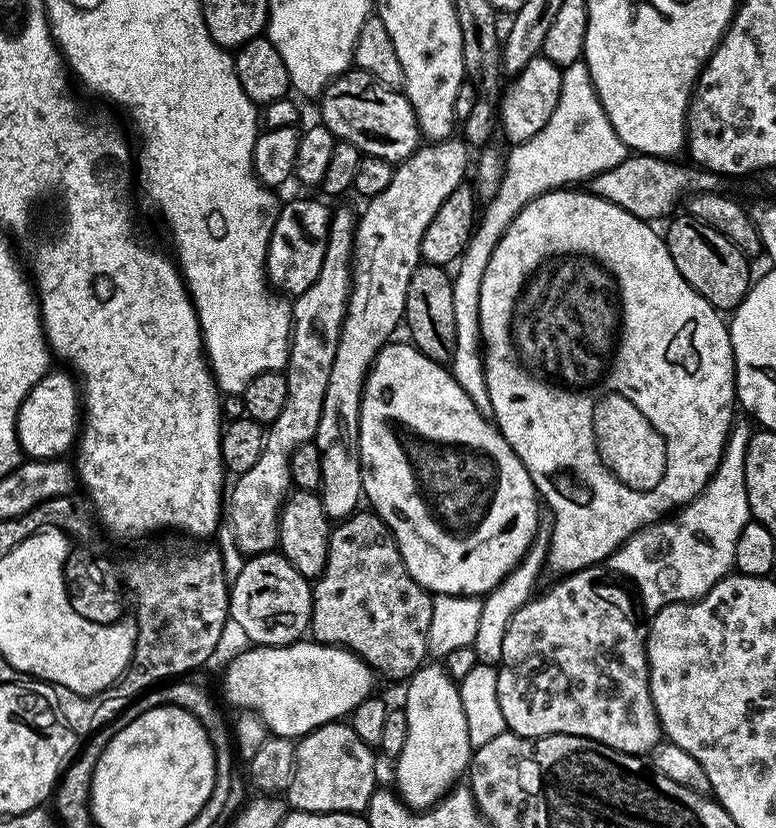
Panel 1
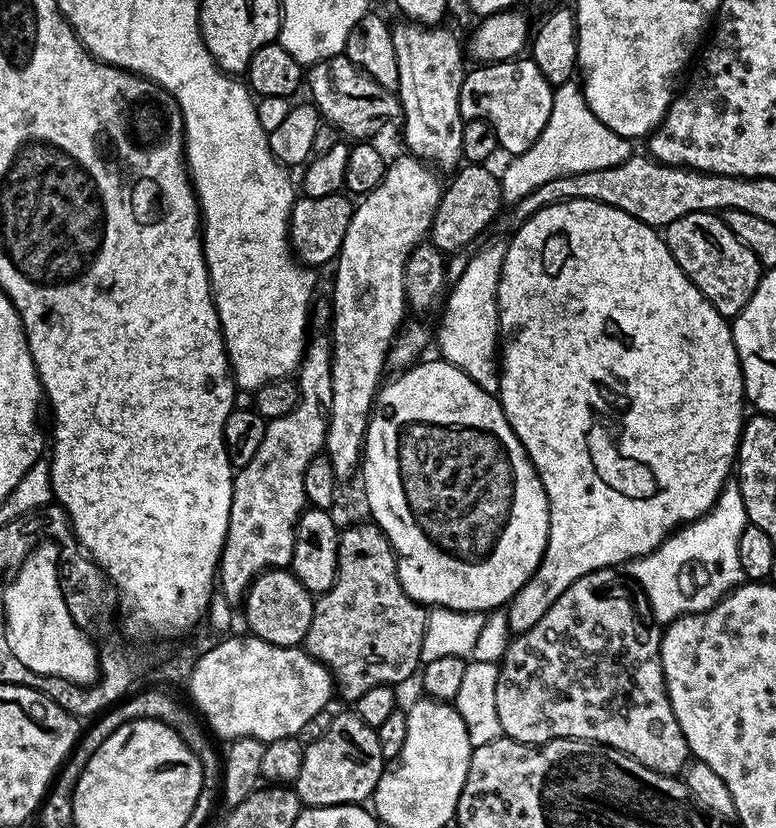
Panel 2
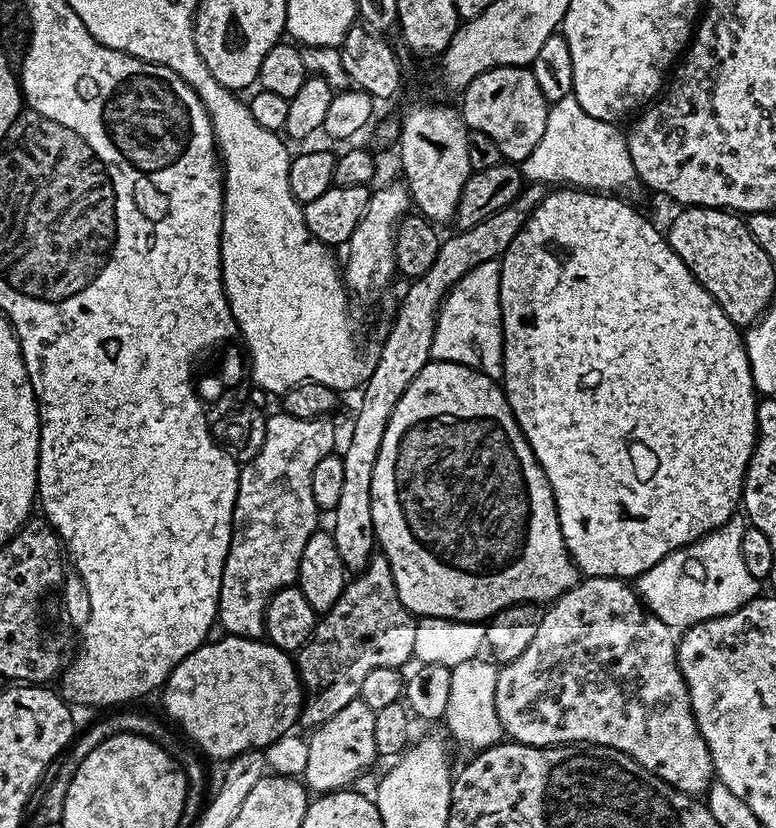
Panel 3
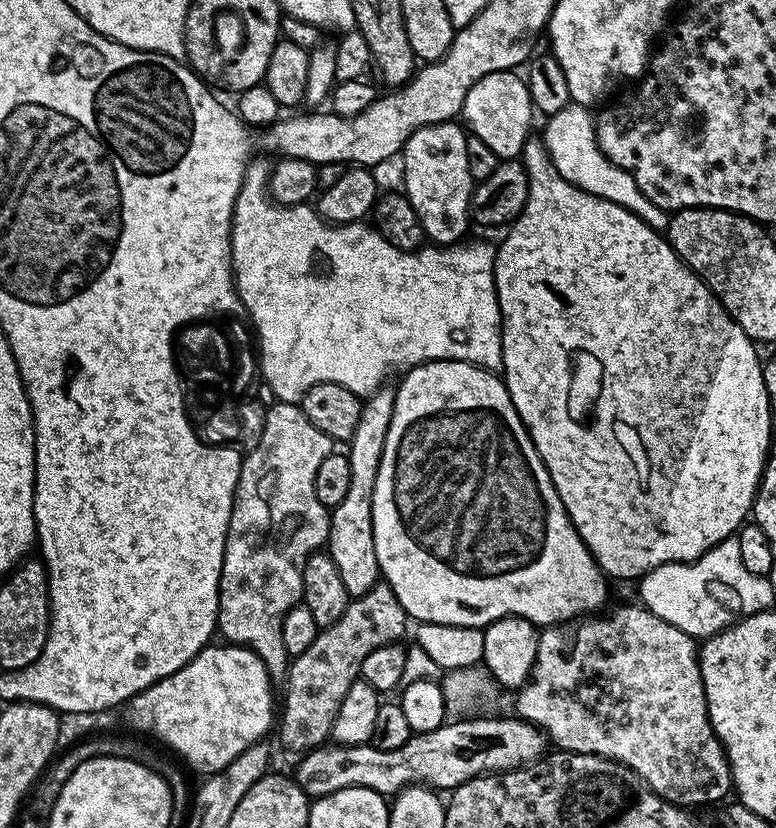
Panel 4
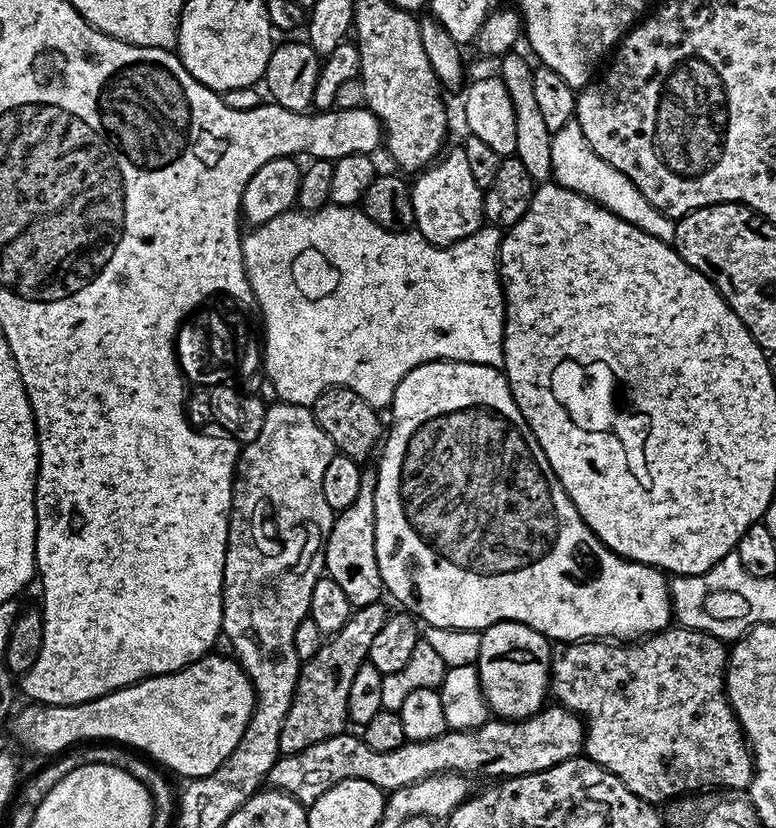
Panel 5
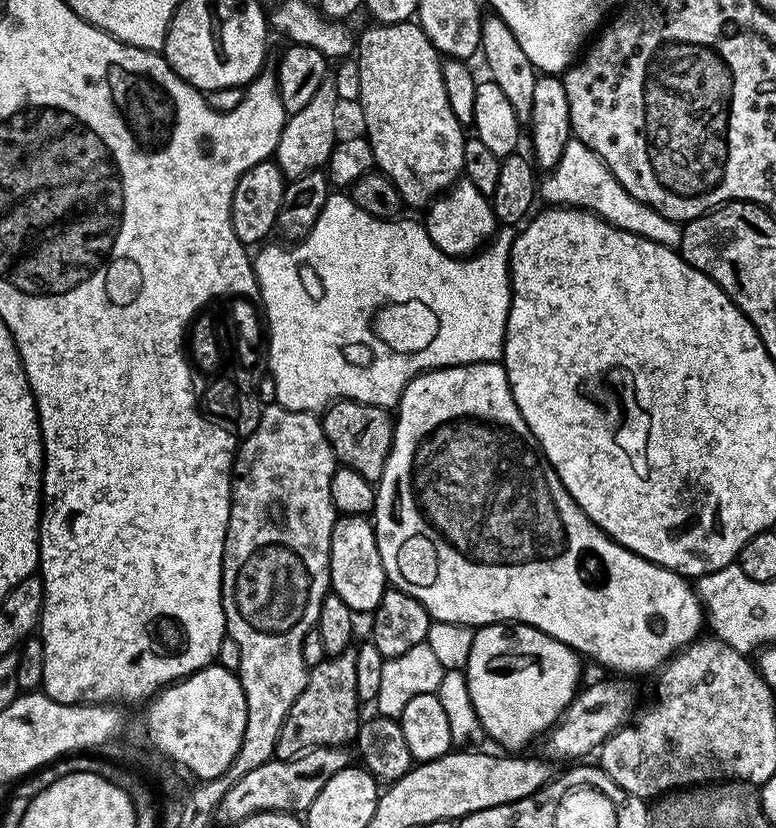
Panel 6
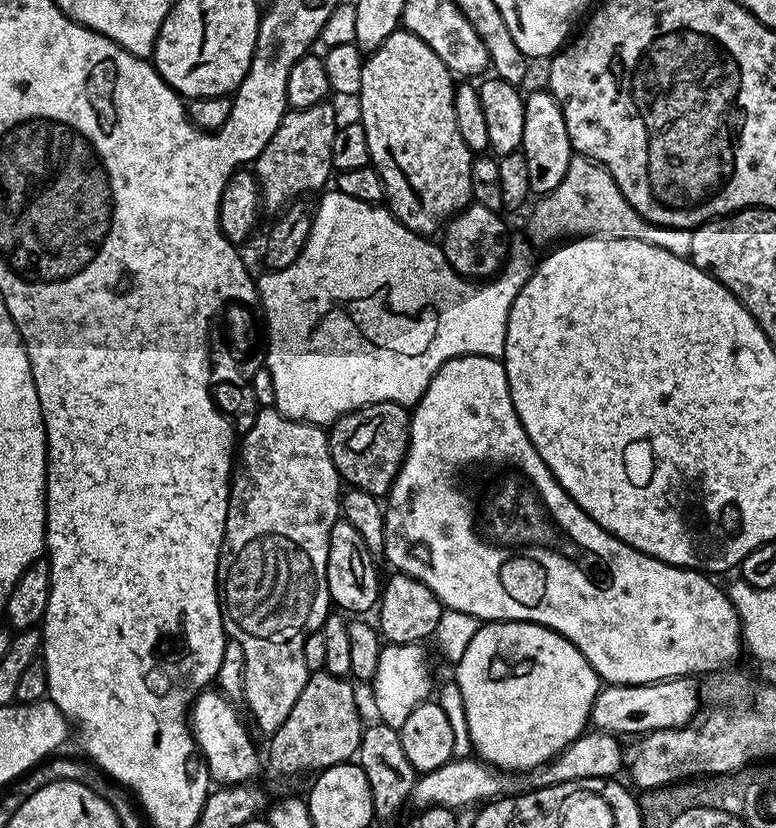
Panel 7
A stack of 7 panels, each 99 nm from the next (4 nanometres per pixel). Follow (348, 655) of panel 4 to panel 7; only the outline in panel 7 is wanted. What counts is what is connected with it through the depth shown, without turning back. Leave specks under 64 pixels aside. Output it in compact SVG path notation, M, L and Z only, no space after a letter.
M323 670L311 673L298 694L298 702L286 714L286 722L267 741L266 764L284 776L299 772L319 773L335 764L349 763L360 751L360 708L356 705L353 681L343 676L332 676Z

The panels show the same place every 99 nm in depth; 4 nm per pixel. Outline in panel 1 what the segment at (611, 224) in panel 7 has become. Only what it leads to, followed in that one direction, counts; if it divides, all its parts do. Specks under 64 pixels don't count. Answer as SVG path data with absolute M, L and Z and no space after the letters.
M583 59L562 69L562 90L558 94L558 106L554 106L554 114L550 114L550 122L546 122L534 138L512 144L510 150L512 153L507 153L503 161L504 176L497 193L487 203L488 210L485 214L483 211L483 219L485 216L501 222L513 220L534 198L565 186L579 185L576 184L579 180L587 182L602 170L618 166L618 162L630 154L610 118L606 118L606 110L602 110L602 102Z

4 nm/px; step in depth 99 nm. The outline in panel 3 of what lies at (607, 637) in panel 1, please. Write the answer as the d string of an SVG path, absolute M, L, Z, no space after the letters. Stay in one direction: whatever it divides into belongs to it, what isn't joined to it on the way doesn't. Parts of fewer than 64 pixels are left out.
M589 575L575 584L570 591L562 593L557 600L551 601L547 605L542 622L538 626L538 631L534 633L534 639L530 641L530 646L522 650L514 662L503 665L498 674L498 690L496 691L496 705L498 706L498 718L501 729L508 732L513 741L518 744L529 744L539 748L550 748L553 746L580 746L585 744L597 744L603 748L613 748L638 762L650 774L662 778L672 788L682 790L687 796L703 797L707 793L708 787L714 782L712 771L712 759L710 750L706 746L706 738L698 730L698 722L692 713L692 703L686 682L682 678L682 670L678 666L676 657L677 637L673 629L666 626L652 612L648 610L647 604L640 599L637 589L632 588L631 583L625 582L619 576L598 576Z

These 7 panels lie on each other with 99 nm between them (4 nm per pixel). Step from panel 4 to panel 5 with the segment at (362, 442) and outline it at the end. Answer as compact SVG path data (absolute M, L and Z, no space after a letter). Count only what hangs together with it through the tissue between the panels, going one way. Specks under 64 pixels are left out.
M372 470L362 471L362 490L354 498L354 506L335 513L332 528L324 542L324 566L326 575L334 578L338 586L350 598L353 609L377 603L385 591L378 570L378 558L374 550L374 526L376 525L376 474Z

